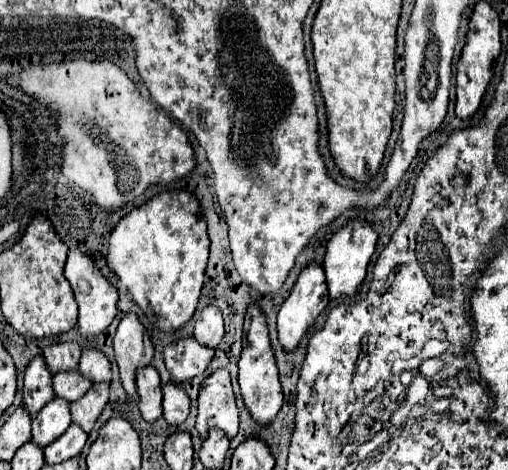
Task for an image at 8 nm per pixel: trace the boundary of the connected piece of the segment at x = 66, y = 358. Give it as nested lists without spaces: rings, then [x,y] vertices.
[[[60,343],[60,345],[52,345],[44,349],[44,361],[46,367],[52,375],[60,373],[60,371],[76,371],[78,369],[78,361],[80,361],[80,347],[78,343]]]

